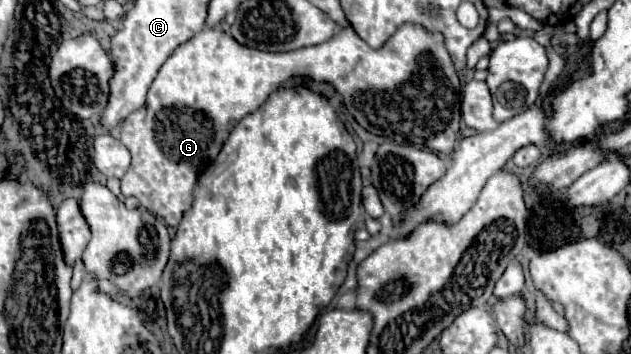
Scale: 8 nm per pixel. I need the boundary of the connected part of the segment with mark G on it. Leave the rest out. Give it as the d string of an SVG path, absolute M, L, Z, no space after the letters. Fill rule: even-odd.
M407 23L387 41L385 47L371 49L349 25L327 43L287 53L265 53L239 45L225 31L203 29L173 51L173 55L163 63L155 81L151 83L145 107L131 113L123 121L121 143L131 151L131 167L121 179L121 193L125 197L137 197L147 211L151 211L155 217L161 217L169 227L177 227L183 213L193 203L193 187L197 183L199 171L215 161L233 125L245 115L257 111L279 85L289 81L291 77L305 75L313 81L329 81L343 95L343 103L357 119L357 123L373 135L385 135L395 143L407 143L417 149L437 151L443 155L449 155L455 149L461 119L461 85L451 57L443 47L441 33L427 33L421 27ZM209 119L213 123L215 137L209 137Z

